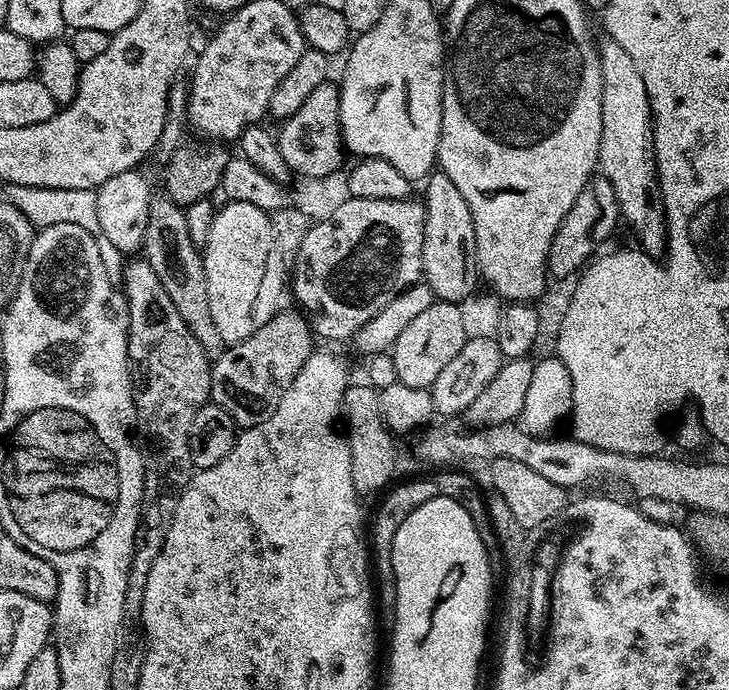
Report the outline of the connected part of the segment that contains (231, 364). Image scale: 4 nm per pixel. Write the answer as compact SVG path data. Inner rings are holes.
M281 309L274 318L262 326L262 330L256 330L248 339L241 343L229 345L224 352L212 364L211 376L211 401L216 403L227 413L241 429L252 428L258 422L268 419L278 406L278 402L286 394L286 390L294 382L295 375L302 370L302 366L314 351L314 333L307 317L297 309Z

